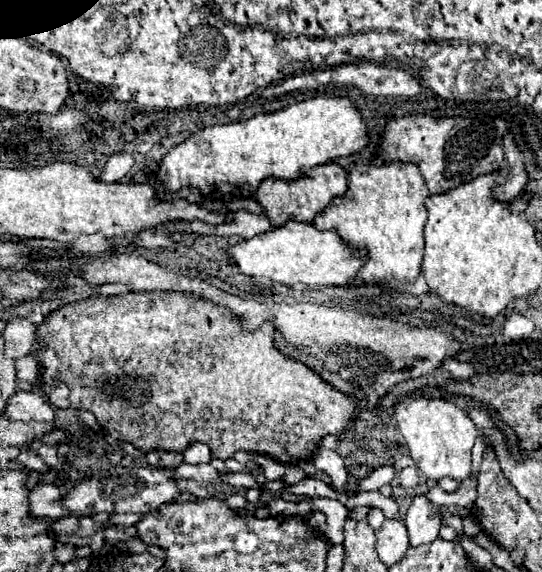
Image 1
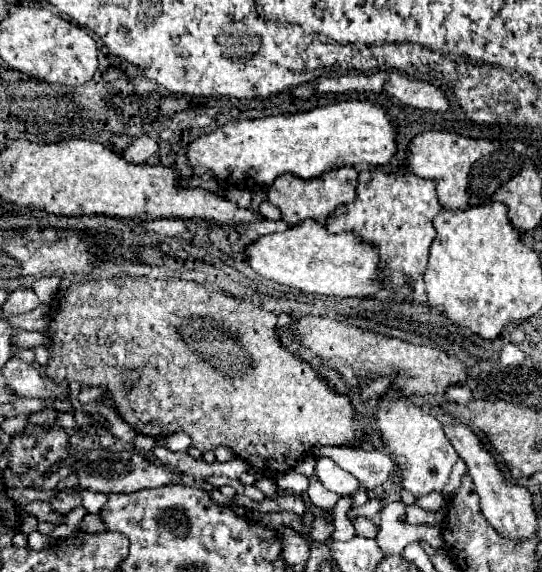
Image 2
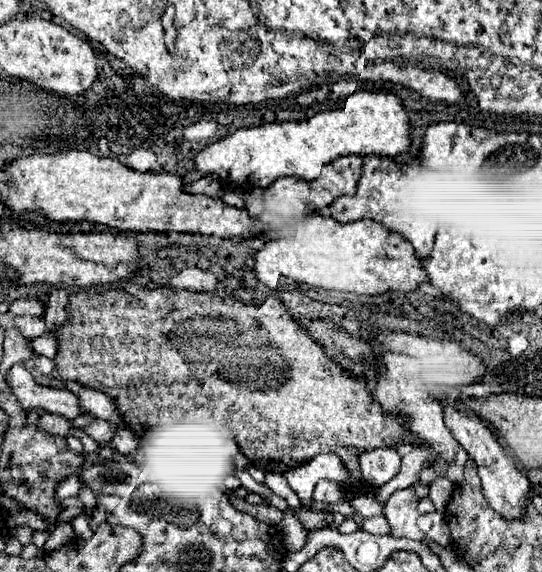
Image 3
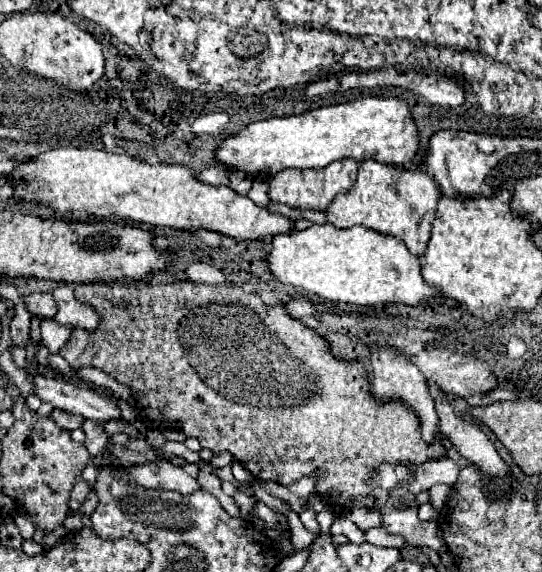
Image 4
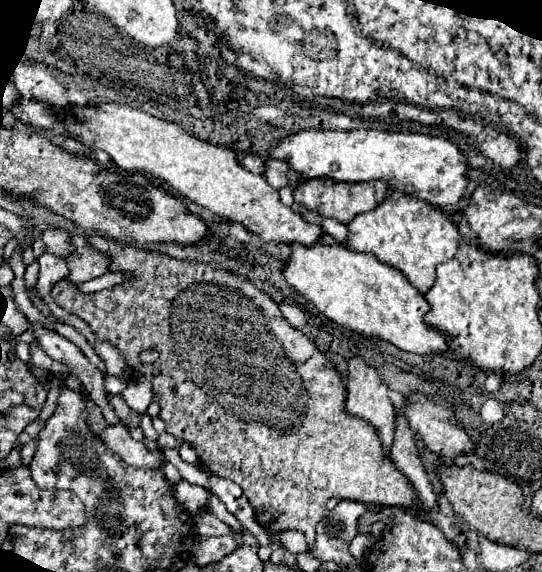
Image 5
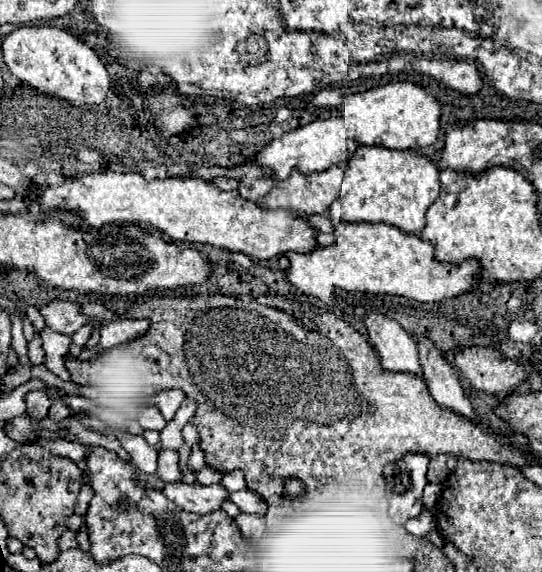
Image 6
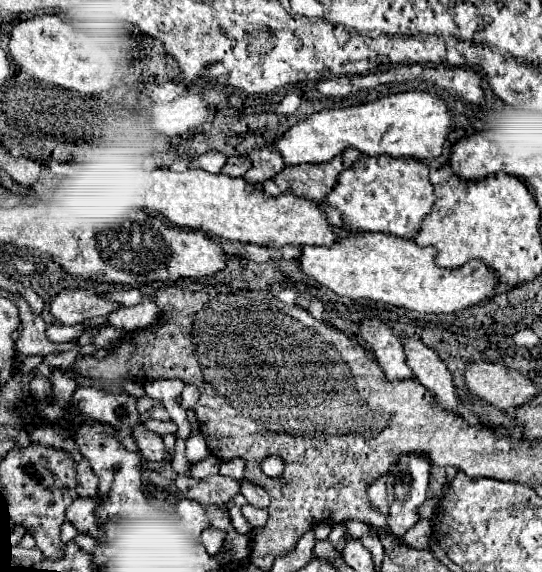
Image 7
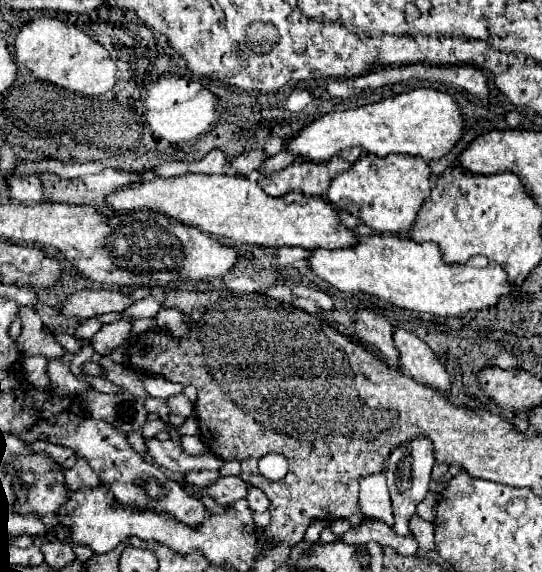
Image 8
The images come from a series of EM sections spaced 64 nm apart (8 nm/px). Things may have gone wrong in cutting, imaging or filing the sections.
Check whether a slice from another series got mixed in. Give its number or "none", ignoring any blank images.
none

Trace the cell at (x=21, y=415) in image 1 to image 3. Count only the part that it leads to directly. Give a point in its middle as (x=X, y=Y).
(x=30, y=395)

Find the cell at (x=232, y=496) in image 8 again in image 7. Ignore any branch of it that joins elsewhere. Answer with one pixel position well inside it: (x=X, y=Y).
(x=217, y=489)

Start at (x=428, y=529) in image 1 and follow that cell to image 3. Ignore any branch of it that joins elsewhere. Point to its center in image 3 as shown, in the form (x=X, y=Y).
(x=400, y=510)

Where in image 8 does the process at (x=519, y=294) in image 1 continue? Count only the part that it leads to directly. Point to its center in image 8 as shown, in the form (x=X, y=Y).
(x=490, y=216)

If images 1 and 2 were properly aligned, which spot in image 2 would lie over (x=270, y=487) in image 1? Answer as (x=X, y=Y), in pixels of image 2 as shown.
(x=245, y=485)

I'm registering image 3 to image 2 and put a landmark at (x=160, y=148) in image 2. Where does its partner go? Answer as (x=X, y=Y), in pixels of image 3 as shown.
(x=156, y=156)

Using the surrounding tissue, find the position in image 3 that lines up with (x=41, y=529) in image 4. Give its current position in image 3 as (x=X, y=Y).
(x=37, y=537)

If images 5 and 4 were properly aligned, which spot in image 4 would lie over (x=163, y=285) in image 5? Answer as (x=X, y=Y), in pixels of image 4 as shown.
(x=167, y=316)

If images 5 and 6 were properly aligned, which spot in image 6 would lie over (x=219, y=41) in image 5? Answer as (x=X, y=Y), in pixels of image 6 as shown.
(x=151, y=77)

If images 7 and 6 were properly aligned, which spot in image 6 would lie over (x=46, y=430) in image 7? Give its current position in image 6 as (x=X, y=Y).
(x=45, y=441)

